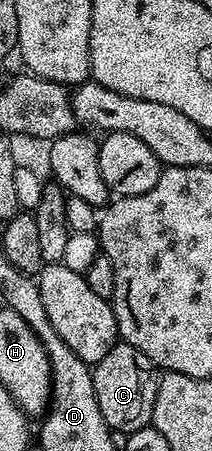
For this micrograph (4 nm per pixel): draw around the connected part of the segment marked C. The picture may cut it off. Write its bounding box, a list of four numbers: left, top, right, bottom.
[93,343,159,434]

